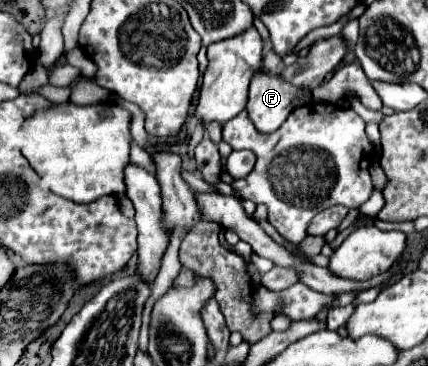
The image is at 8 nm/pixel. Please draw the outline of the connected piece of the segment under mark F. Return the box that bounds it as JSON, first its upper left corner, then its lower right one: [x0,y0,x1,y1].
[249,69,311,133]

